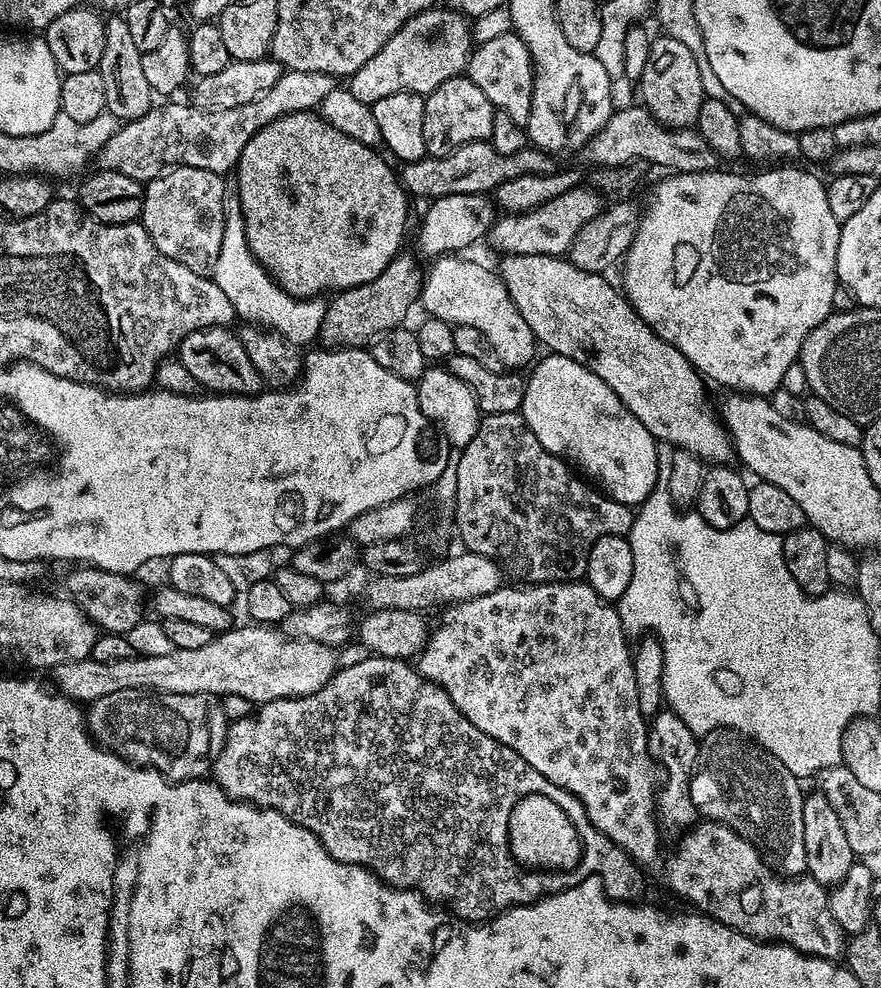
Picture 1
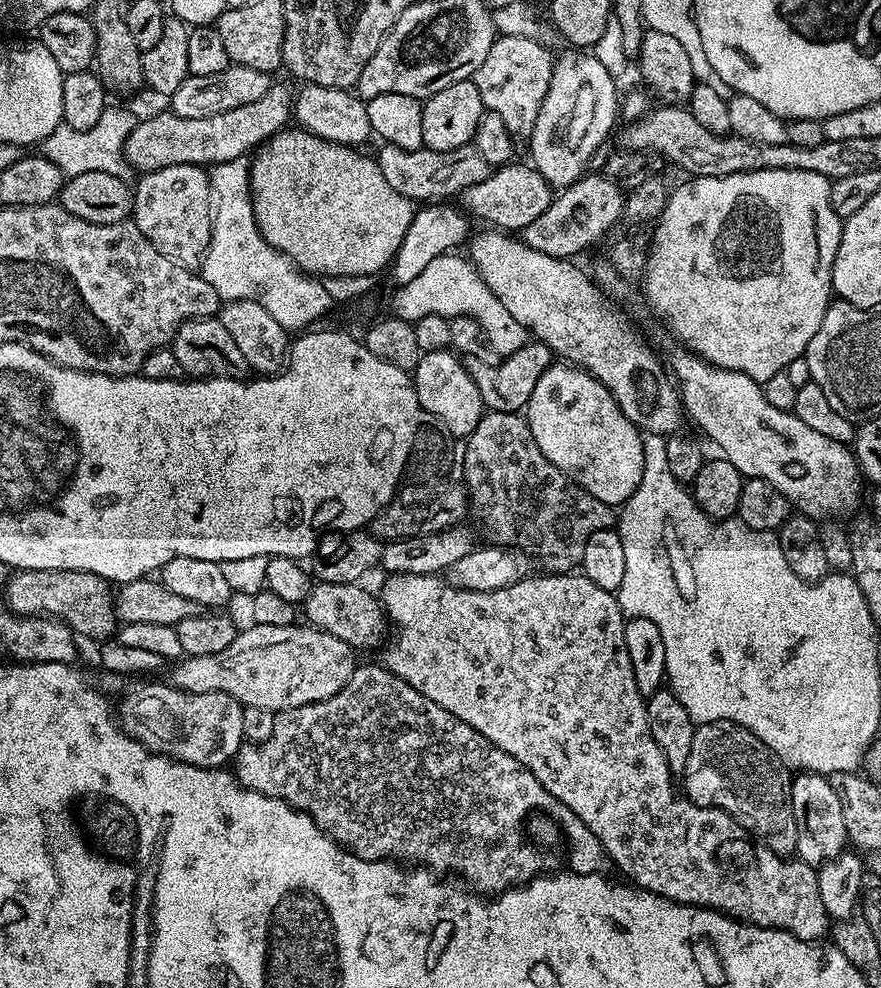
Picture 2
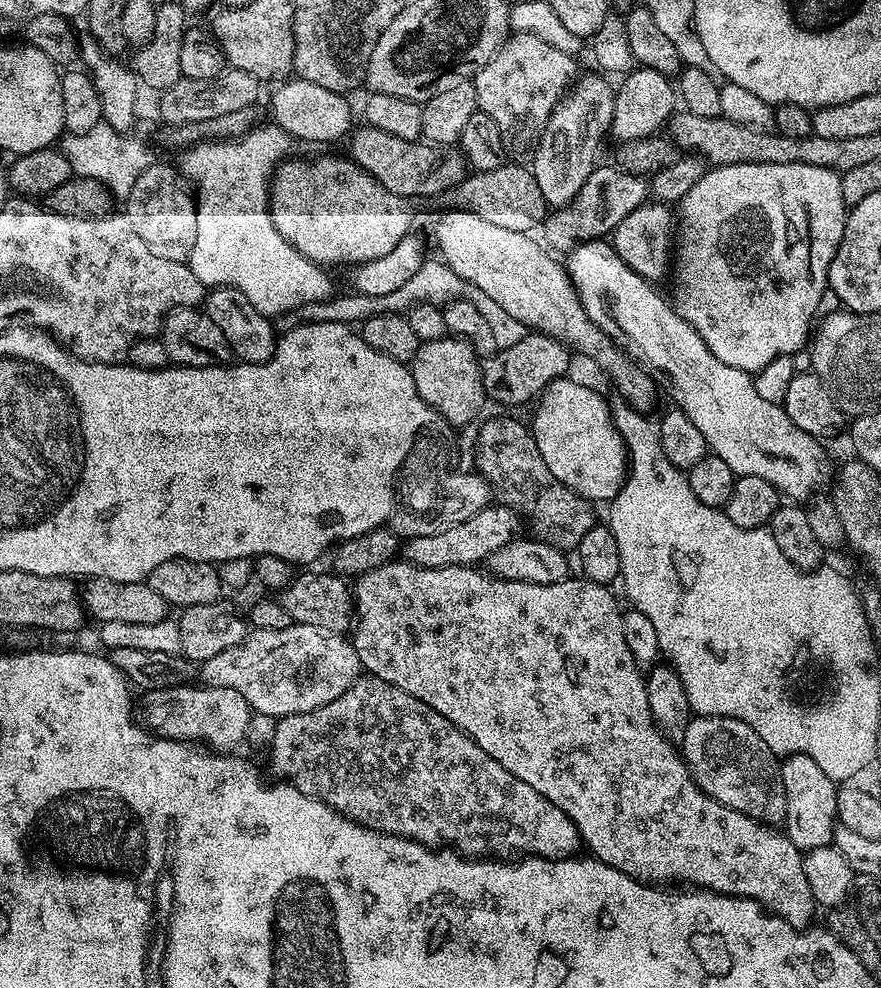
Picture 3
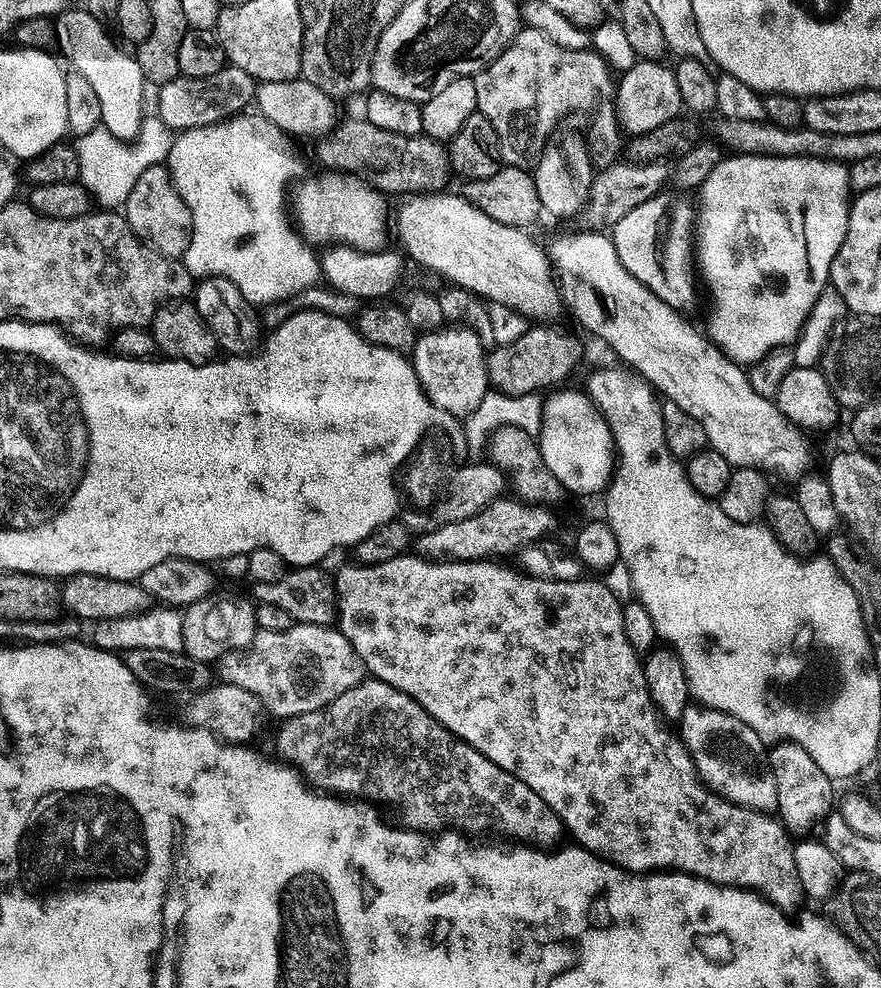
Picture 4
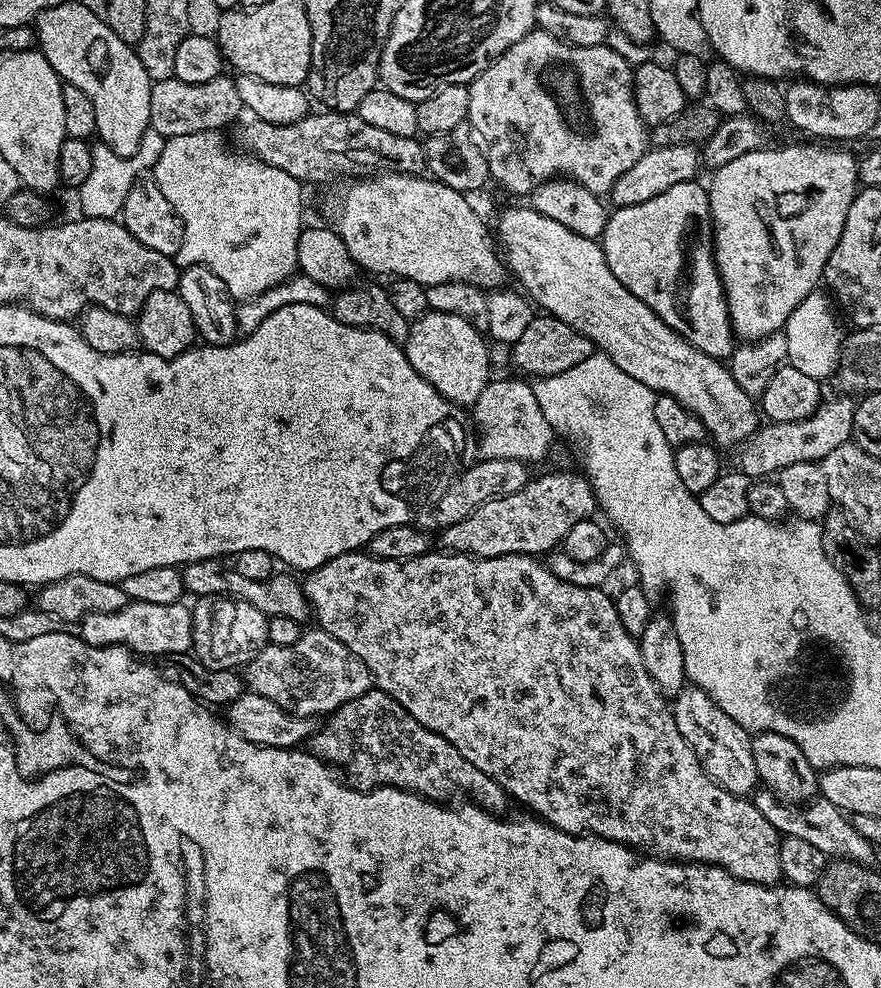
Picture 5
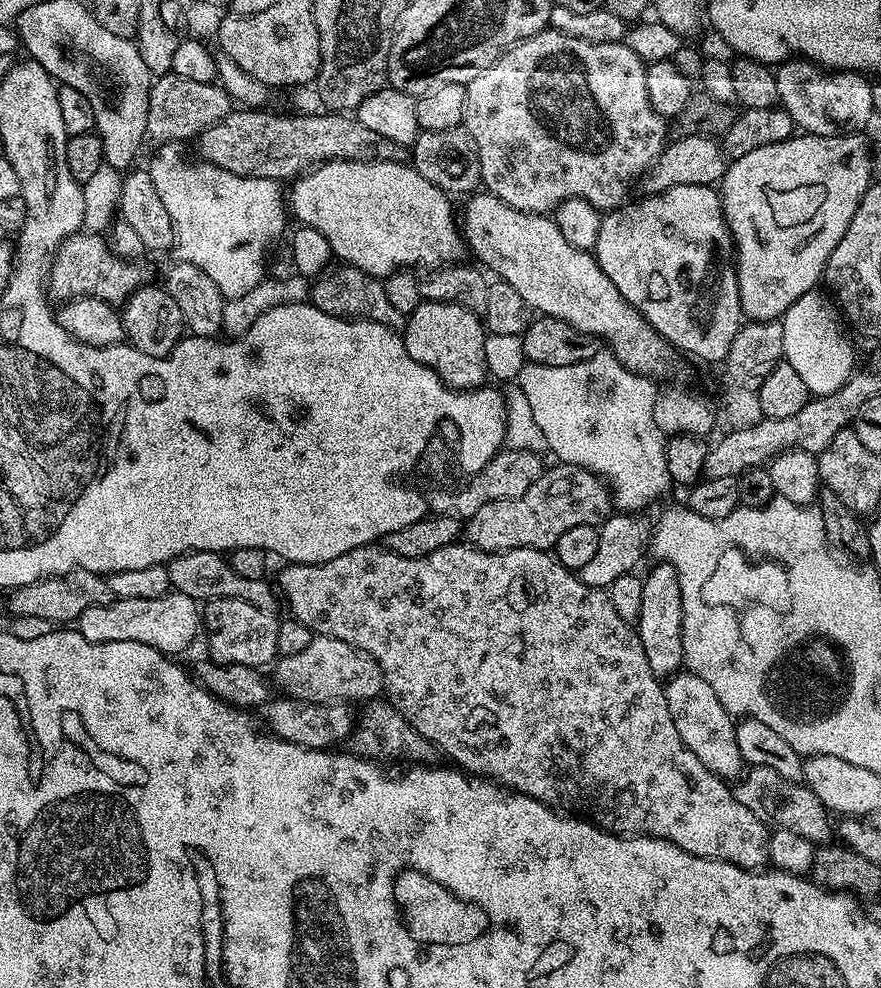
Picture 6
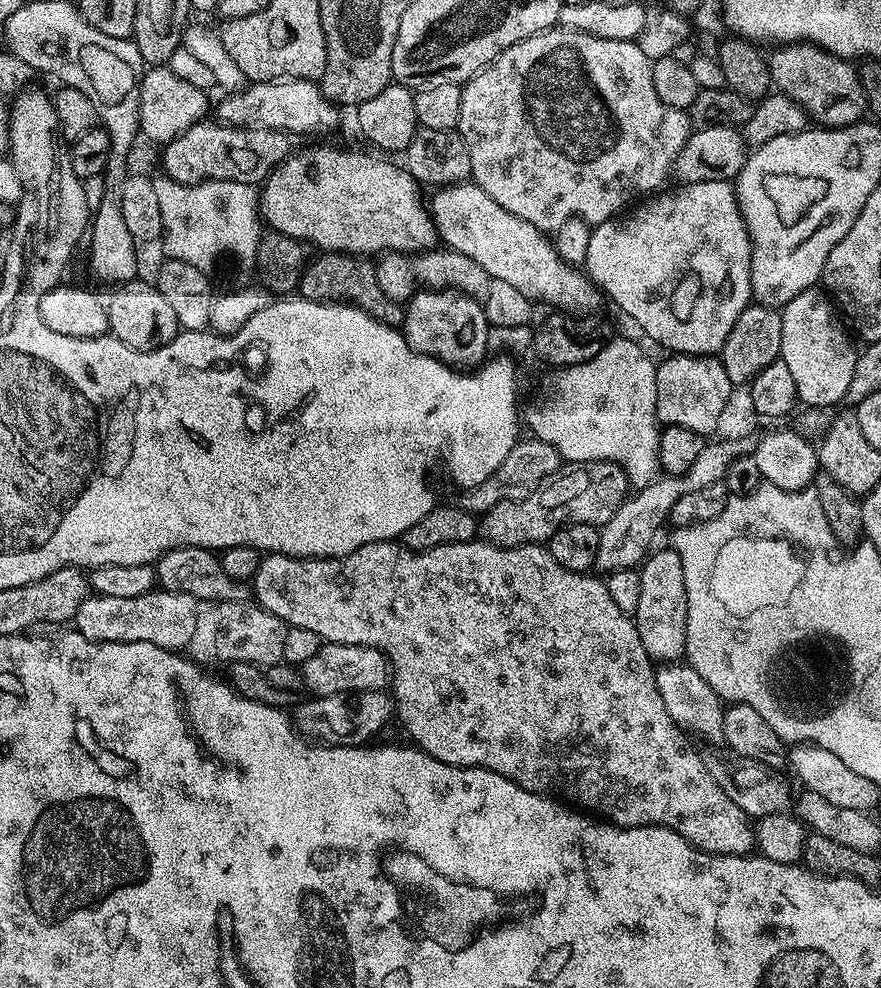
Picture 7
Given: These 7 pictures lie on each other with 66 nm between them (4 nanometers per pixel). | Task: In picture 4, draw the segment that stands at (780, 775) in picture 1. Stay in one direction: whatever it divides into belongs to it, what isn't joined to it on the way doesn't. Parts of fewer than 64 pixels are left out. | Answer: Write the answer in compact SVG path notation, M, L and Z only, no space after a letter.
M689 703L688 709L682 714L678 721L678 735L688 748L690 758L696 767L696 773L704 781L711 791L718 793L722 798L726 798L735 804L741 804L747 808L752 808L755 812L766 812L769 814L776 812L778 802L778 790L776 780L766 763L766 744L738 718L730 714L722 714L722 710L706 708L702 704Z

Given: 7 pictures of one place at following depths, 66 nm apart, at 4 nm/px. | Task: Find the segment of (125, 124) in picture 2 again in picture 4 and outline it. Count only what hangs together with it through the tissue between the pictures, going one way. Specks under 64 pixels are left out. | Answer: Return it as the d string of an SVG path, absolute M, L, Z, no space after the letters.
M155 114L145 115L140 133L131 143L114 138L114 134L110 134L102 126L90 130L90 134L77 136L74 147L80 166L79 183L84 185L85 192L94 197L95 203L96 200L100 203L97 205L101 209L123 209L126 198L130 198L130 190L134 190L134 182L142 178L142 173L150 170L150 166L167 161L173 139L172 129Z

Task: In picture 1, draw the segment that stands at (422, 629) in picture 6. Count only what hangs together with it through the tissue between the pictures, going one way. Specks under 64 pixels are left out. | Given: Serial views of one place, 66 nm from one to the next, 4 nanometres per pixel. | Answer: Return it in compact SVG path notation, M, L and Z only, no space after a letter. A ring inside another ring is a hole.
M567 580L561 584L530 584L527 586L501 586L494 594L482 594L482 598L464 600L461 604L453 604L443 609L444 617L440 625L431 629L424 642L424 648L418 654L418 671L431 684L437 684L448 695L450 702L458 706L458 710L482 734L490 734L498 742L510 746L526 763L534 766L538 774L542 774L561 793L569 792L580 799L588 820L605 836L605 841L620 848L635 863L641 866L652 864L660 852L660 835L662 829L656 819L656 793L658 791L658 769L648 749L648 720L638 710L638 686L634 682L634 666L630 651L630 640L620 621L620 613L615 603L602 599L587 582ZM701 819L683 833L680 845L672 852L672 857L664 864L664 880L676 896L689 900L695 911L714 918L742 934L755 940L767 940L778 944L788 944L805 952L807 956L821 956L836 962L845 955L846 933L834 922L828 905L829 889L819 884L812 876L801 874L786 876L778 874L765 857L761 856L749 840L742 838L730 826L718 820Z

